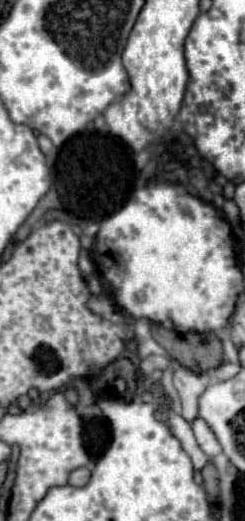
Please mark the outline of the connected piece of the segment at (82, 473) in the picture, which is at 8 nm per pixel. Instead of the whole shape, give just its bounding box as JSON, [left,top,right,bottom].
[68,467,90,487]

